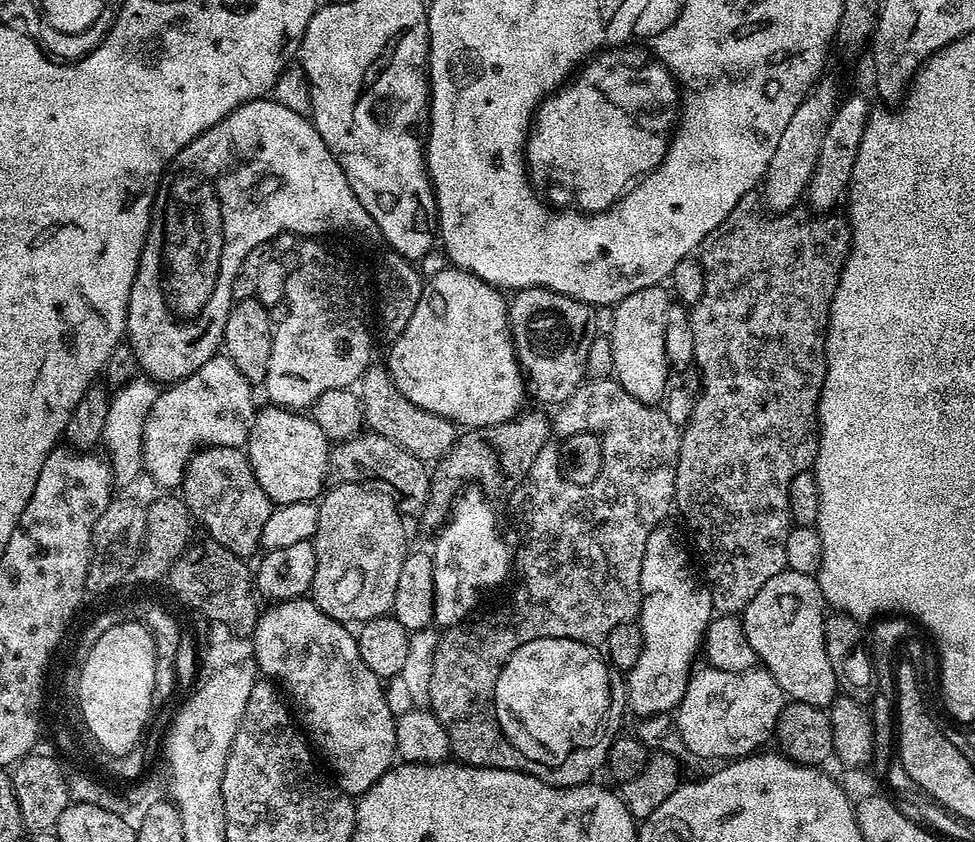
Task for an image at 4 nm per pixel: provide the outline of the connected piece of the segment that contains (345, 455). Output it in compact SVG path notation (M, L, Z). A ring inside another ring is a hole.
M364 430L348 440L331 445L328 453L329 485L376 482L372 480L385 480L389 484L387 487L397 497L405 496L406 499L412 500L412 508L416 514L423 513L428 504L428 492L432 488L429 465L414 454L402 450L402 446L390 442L390 438L382 438L377 432Z

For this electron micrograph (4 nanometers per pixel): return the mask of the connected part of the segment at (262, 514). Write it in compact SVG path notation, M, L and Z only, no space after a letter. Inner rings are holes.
M210 447L200 449L192 456L184 472L180 487L180 496L188 507L193 519L207 531L207 537L225 546L240 559L249 559L255 551L259 551L262 529L270 518L273 502L258 483L253 468L249 464L247 453L241 448Z

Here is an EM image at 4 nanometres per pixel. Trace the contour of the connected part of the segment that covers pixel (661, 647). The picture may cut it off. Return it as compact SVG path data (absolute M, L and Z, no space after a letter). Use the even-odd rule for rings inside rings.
M661 526L659 528L653 528L650 538L646 538L646 554L642 560L642 578L640 579L640 614L638 617L638 623L640 629L642 630L642 655L638 657L638 662L634 662L632 669L627 672L626 680L628 680L628 692L626 691L626 704L629 709L632 708L637 712L640 718L658 716L662 714L671 713L673 710L679 708L682 698L686 694L688 689L688 679L692 676L694 671L694 665L696 656L701 655L702 645L704 642L704 633L708 630L708 625L712 623L714 619L714 609L712 606L712 594L708 591L707 587L698 579L696 581L696 576L694 573L688 569L688 556L690 560L690 552L687 547L684 548L680 545L680 540L676 537L676 532L672 528L667 528L667 526Z

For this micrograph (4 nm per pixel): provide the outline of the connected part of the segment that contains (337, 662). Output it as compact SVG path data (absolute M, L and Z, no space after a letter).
M301 598L273 603L265 612L263 609L259 613L250 643L256 651L254 663L257 669L286 693L287 699L294 705L294 716L301 729L310 737L322 760L324 755L325 762L332 767L331 775L336 787L353 798L363 796L366 790L370 790L370 786L379 782L382 774L386 774L386 770L397 759L396 716L387 705L381 677L375 676L370 666L362 662L355 635L340 621L327 616L315 600Z

